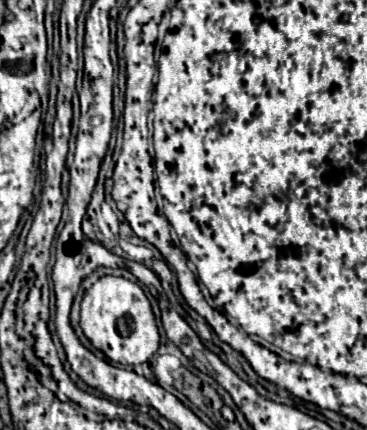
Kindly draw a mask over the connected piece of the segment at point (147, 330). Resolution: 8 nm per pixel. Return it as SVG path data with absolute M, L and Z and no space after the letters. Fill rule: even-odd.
M102 276L86 290L80 304L80 326L92 346L118 364L144 364L158 352L160 334L150 302L144 290L126 278Z

